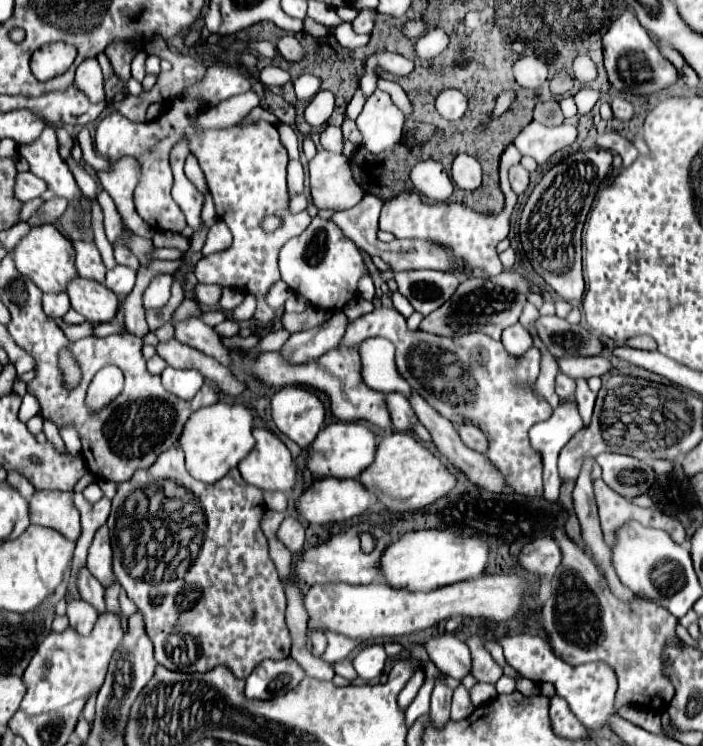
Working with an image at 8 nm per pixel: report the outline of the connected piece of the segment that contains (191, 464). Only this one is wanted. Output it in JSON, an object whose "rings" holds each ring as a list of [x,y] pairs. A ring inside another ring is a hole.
{"rings":[[[214,403],[212,407],[202,407],[192,415],[182,431],[180,447],[186,453],[188,473],[204,483],[220,481],[232,467],[236,467],[254,447],[252,437],[254,415],[242,403]]]}

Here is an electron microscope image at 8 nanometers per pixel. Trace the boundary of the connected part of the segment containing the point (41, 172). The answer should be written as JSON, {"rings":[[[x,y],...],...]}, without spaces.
{"rings":[[[48,125],[42,135],[32,143],[20,143],[18,153],[28,161],[30,173],[44,179],[48,189],[54,191],[56,197],[64,197],[74,211],[76,225],[84,223],[84,207],[82,207],[82,193],[76,185],[68,165],[58,155],[58,141],[54,129]]]}

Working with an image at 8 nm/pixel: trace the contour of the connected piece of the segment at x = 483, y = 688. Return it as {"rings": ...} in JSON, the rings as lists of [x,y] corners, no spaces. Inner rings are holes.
{"rings":[[[476,683],[470,689],[470,699],[472,699],[472,705],[474,707],[480,707],[486,701],[496,699],[496,689],[494,689],[494,685],[488,685],[488,683]]]}

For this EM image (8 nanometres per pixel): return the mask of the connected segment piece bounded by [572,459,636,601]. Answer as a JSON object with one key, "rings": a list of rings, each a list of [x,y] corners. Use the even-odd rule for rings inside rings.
{"rings":[[[586,459],[584,465],[582,465],[582,471],[580,471],[578,479],[576,479],[576,487],[574,487],[574,495],[572,495],[572,497],[574,497],[574,509],[576,509],[576,515],[578,515],[580,525],[582,525],[582,539],[584,539],[584,543],[588,545],[588,549],[590,549],[590,553],[592,553],[596,565],[602,569],[602,573],[604,573],[608,585],[610,585],[612,593],[614,593],[616,597],[624,599],[624,601],[630,601],[630,599],[636,597],[636,595],[632,595],[632,591],[630,591],[628,587],[624,587],[624,585],[620,583],[620,579],[616,577],[616,571],[614,571],[614,567],[612,567],[612,563],[610,563],[610,549],[604,545],[604,539],[602,539],[600,519],[598,519],[598,507],[596,507],[596,499],[594,499],[594,481],[592,481],[592,477],[590,477],[592,467],[594,467],[594,459]]]}

